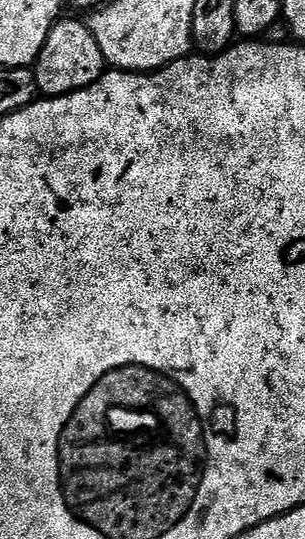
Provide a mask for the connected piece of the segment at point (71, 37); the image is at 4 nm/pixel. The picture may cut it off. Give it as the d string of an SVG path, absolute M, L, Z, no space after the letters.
M59 19L48 34L37 60L32 65L34 81L43 97L67 96L76 90L84 90L96 83L107 71L108 65L96 38L89 27L78 20Z

